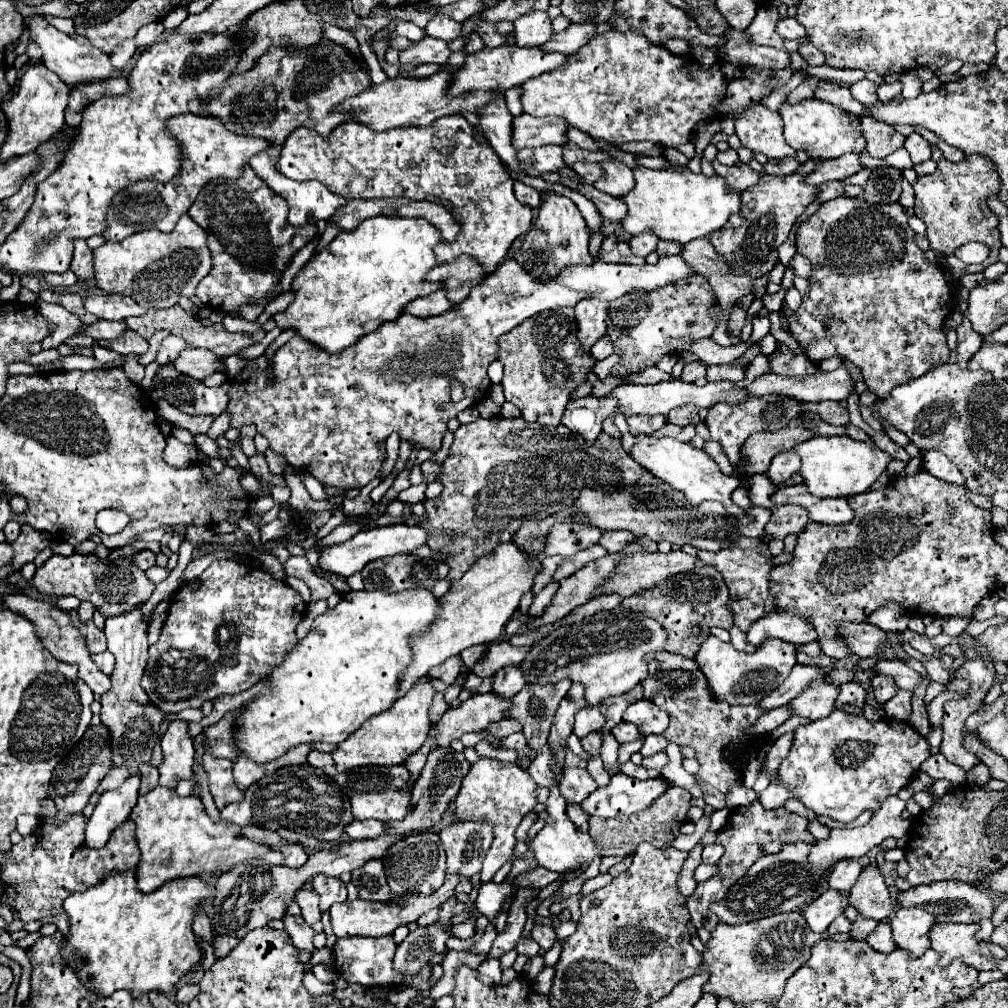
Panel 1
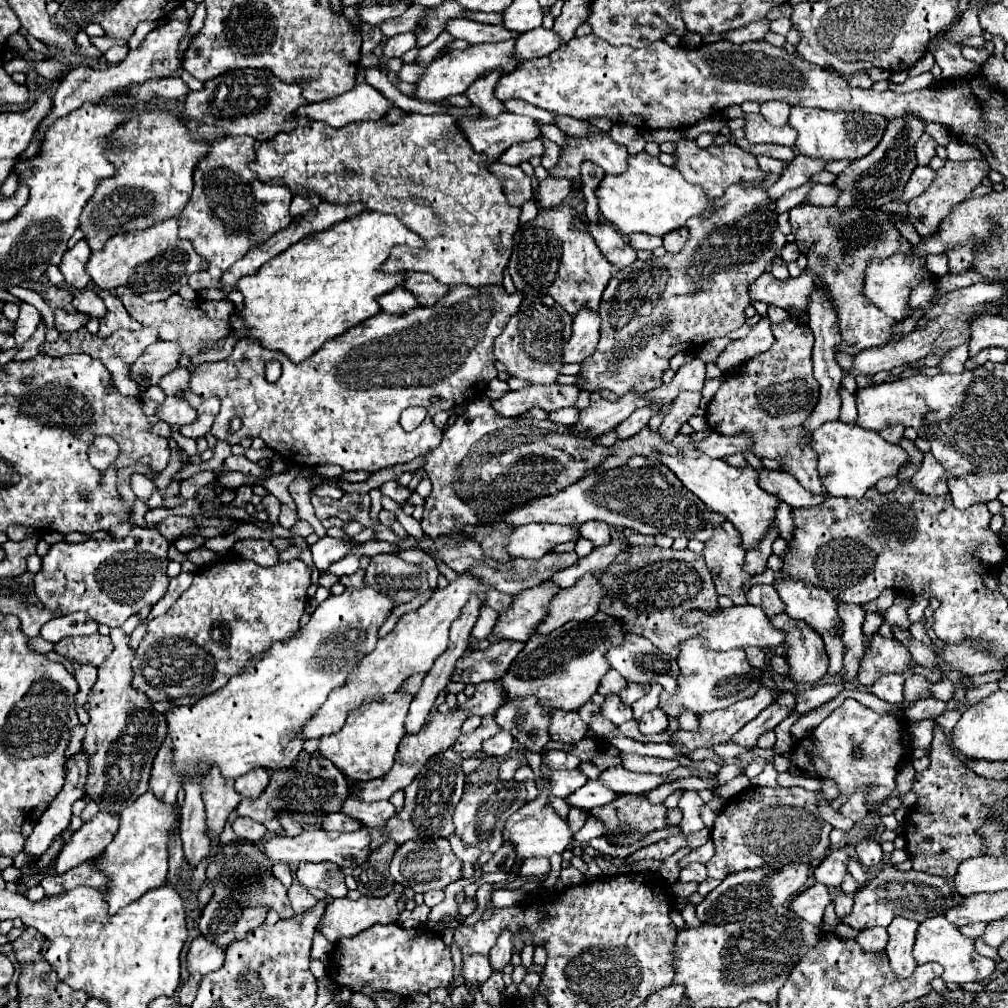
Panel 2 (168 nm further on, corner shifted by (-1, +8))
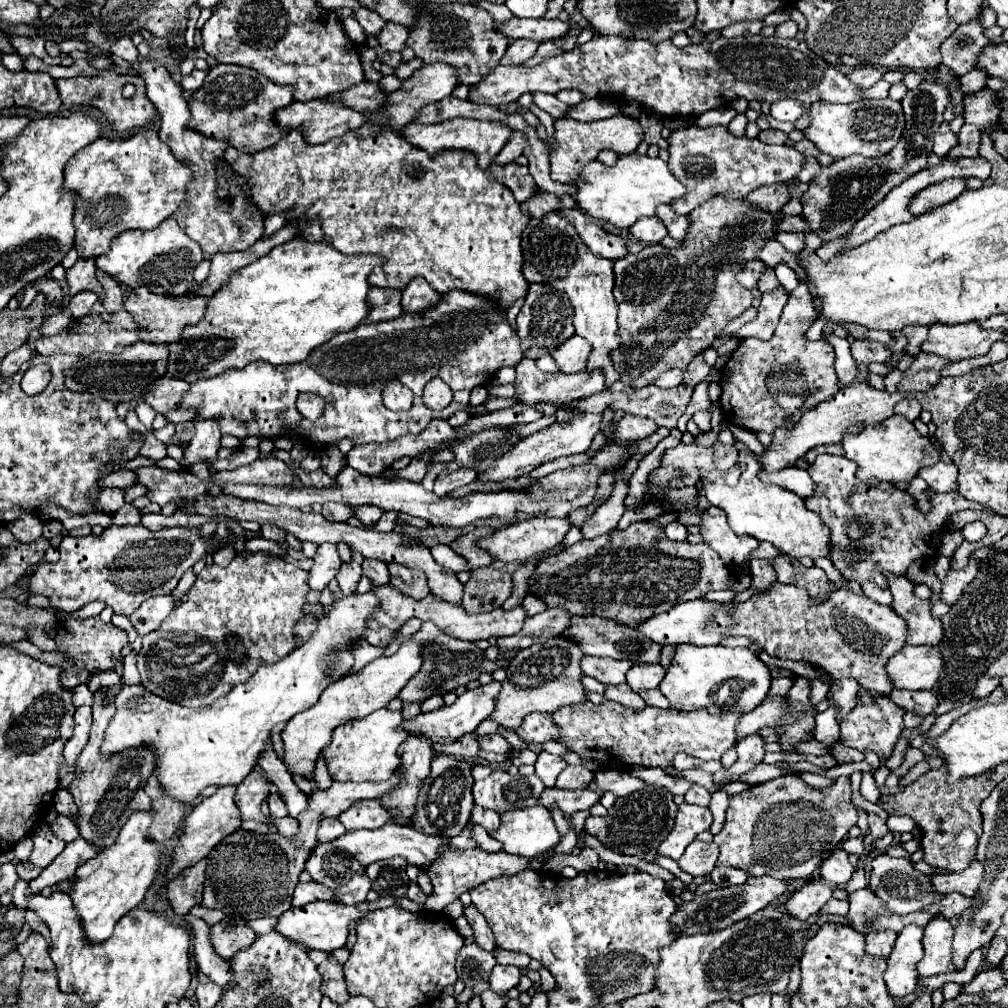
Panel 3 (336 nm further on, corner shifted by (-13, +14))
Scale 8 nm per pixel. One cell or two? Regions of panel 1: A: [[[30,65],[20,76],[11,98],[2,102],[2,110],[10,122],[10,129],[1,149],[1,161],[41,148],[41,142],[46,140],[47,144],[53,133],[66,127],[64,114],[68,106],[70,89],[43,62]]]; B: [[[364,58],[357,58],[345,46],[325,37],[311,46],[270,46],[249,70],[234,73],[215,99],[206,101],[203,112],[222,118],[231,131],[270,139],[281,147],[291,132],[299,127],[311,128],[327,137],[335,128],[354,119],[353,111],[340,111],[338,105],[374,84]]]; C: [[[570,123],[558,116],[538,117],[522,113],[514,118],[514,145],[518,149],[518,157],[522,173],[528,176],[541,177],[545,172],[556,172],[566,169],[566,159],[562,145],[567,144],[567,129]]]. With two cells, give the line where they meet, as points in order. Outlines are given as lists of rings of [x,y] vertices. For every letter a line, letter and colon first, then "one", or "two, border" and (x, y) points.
A: one
B: one
C: two, border (561, 146), (546, 144), (536, 147), (523, 147), (518, 150)

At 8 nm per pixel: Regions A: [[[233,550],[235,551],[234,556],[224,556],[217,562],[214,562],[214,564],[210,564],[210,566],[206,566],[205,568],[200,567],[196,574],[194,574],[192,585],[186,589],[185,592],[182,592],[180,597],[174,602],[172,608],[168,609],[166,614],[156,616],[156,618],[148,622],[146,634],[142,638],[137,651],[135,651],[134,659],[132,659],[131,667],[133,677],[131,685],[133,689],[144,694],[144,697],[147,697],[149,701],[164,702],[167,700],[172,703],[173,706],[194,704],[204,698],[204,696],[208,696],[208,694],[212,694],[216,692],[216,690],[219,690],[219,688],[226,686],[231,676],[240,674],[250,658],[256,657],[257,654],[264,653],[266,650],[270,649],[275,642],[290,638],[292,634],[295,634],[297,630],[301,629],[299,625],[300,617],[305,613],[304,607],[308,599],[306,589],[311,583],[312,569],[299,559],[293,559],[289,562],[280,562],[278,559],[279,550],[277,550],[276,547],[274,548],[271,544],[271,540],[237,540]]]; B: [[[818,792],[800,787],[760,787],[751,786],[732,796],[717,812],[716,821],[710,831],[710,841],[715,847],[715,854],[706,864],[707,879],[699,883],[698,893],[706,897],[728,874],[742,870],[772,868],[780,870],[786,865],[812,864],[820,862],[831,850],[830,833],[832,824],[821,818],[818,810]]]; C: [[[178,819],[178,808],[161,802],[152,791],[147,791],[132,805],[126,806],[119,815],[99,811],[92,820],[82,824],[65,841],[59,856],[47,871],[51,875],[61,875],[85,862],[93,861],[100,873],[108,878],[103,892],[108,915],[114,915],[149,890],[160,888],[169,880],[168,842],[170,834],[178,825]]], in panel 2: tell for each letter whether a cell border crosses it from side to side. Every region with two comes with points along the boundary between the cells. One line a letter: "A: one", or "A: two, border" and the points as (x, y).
A: two, border (235, 554), (245, 559), (251, 559), (261, 565), (272, 565), (278, 561)
B: one
C: two, border (119, 815), (113, 837), (105, 848), (92, 860)

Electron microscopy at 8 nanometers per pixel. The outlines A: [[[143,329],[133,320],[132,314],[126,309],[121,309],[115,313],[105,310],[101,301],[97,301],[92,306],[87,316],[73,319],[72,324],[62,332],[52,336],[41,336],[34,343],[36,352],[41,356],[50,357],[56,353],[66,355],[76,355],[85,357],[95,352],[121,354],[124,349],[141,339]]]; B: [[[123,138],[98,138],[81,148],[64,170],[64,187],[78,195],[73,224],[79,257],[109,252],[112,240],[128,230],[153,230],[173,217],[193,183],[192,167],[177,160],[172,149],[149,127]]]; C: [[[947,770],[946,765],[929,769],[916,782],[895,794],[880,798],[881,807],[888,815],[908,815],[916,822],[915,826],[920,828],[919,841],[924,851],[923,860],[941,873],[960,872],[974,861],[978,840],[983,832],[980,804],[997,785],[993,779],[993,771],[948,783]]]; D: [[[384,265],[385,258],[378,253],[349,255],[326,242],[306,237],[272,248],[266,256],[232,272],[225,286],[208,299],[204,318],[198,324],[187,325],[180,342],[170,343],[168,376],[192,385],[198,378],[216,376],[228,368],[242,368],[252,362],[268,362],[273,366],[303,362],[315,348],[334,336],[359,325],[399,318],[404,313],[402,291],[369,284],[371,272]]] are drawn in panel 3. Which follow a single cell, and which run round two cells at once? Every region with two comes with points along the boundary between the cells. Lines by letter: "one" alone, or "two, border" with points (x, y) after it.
A: one
B: one
C: one
D: two, border (371, 287), (367, 291), (367, 302), (370, 309), (361, 324)

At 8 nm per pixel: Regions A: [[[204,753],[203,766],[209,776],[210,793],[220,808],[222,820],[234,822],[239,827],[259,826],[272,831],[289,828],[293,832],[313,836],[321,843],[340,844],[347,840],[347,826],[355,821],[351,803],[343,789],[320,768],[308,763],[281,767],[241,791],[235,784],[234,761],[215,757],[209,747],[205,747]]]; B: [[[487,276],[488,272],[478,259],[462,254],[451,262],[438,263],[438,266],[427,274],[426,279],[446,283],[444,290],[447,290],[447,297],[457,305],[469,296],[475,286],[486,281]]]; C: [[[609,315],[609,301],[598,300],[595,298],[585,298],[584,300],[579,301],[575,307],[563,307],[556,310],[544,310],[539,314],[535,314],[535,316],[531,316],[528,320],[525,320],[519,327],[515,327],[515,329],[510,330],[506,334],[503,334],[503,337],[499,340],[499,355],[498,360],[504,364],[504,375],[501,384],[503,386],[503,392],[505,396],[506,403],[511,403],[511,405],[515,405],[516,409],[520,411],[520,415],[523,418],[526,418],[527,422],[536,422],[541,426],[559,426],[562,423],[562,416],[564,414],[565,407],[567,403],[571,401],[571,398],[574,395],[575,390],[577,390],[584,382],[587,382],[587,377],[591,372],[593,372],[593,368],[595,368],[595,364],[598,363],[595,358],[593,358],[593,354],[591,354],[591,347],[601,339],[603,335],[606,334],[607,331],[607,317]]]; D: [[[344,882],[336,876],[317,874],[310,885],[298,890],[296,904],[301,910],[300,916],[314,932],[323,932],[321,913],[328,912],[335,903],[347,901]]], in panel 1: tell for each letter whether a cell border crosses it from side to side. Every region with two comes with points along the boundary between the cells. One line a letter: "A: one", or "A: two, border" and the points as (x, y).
A: two, border (244, 791), (239, 801), (226, 803), (219, 807)
B: one
C: two, border (574, 307), (577, 341), (584, 349), (589, 351)
D: two, border (310, 885), (318, 896), (318, 907), (321, 912)

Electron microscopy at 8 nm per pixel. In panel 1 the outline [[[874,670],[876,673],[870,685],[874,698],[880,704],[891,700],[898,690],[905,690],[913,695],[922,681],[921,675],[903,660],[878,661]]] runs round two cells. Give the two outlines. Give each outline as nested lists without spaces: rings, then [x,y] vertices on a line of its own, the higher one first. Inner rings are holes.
[[[903,660],[878,661],[874,666],[878,674],[886,674],[895,681],[898,690],[905,690],[914,694],[916,688],[921,684],[921,675],[911,669]]]
[[[875,673],[875,676],[873,676],[870,682],[874,698],[880,704],[891,700],[897,694],[898,688],[895,685],[895,681],[886,674]]]

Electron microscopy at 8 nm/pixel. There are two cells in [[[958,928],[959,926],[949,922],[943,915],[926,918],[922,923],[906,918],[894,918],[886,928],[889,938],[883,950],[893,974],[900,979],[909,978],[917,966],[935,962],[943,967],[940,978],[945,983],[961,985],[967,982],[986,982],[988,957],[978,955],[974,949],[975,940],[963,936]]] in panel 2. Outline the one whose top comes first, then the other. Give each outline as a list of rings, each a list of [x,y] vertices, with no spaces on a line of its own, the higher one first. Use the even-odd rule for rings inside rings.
[[[943,915],[926,918],[925,922],[919,923],[913,946],[914,960],[917,966],[935,962],[943,967],[940,978],[946,983],[964,984],[974,982],[986,982],[988,976],[988,957],[978,955],[975,952],[975,940],[963,936],[959,932],[959,926],[949,922]]]
[[[894,918],[887,926],[888,942],[883,950],[893,974],[900,979],[909,978],[917,967],[913,946],[919,923],[906,918]]]

